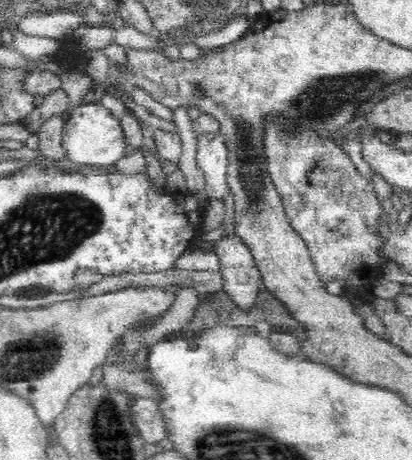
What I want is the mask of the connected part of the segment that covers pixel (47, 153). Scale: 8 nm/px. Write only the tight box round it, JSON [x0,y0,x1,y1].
[37,114,66,161]

